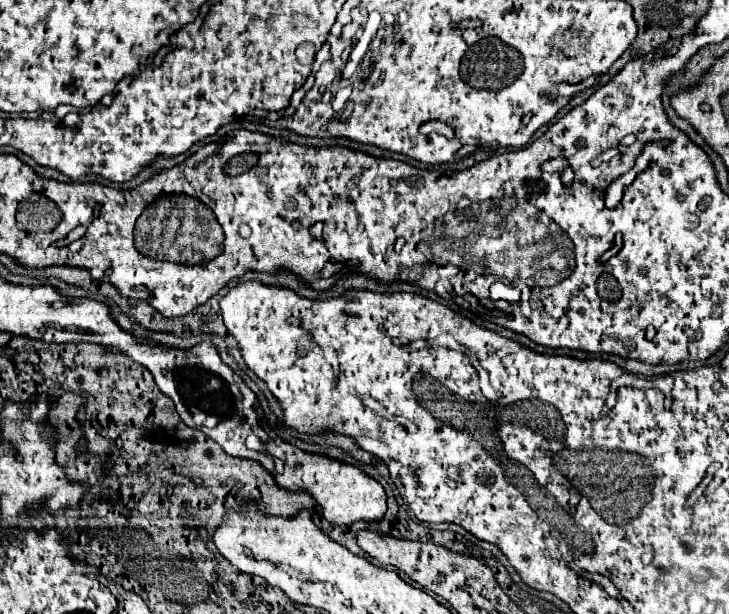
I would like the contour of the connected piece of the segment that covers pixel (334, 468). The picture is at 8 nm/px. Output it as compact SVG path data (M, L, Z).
M293 446L293 454L283 462L281 472L273 474L277 484L287 490L307 490L323 508L323 516L339 526L347 526L357 520L381 520L385 506L385 490L383 486L367 476L359 466L347 464L341 460L333 460L321 454L309 454Z

